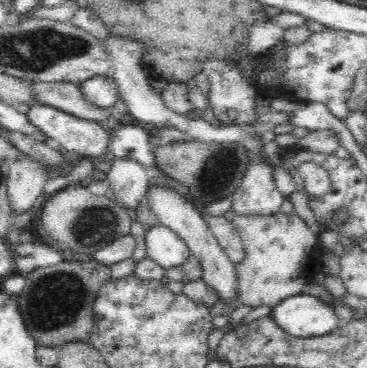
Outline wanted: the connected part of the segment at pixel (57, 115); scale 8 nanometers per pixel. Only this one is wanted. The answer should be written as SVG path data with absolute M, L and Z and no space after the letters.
M31 105L27 118L44 136L59 142L65 150L97 161L108 152L108 134L99 121L67 114L54 106Z

